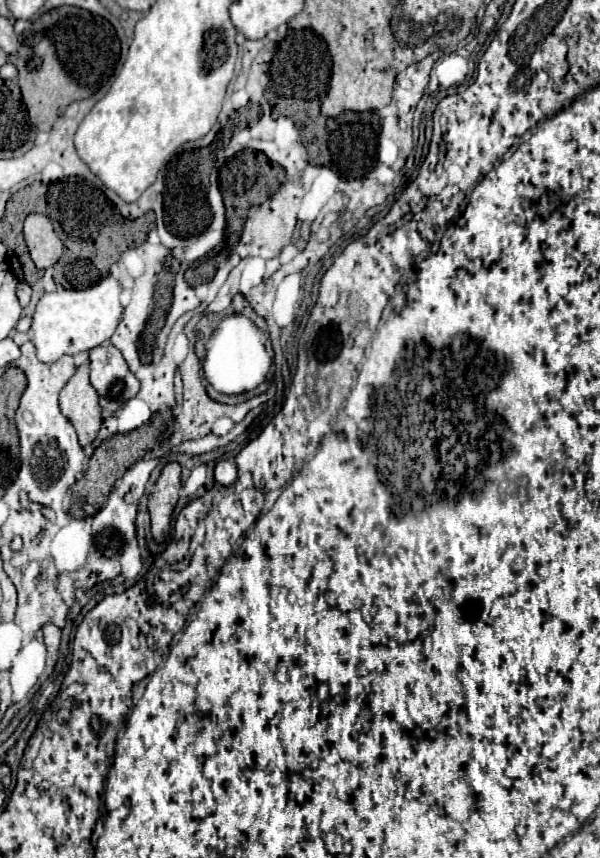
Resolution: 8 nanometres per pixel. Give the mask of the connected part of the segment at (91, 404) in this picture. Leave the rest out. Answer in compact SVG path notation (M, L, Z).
M86 359L78 365L76 373L68 379L64 389L60 391L60 411L76 427L82 447L86 447L96 439L98 429L102 425L98 391L92 387L88 373L90 373L90 361Z

